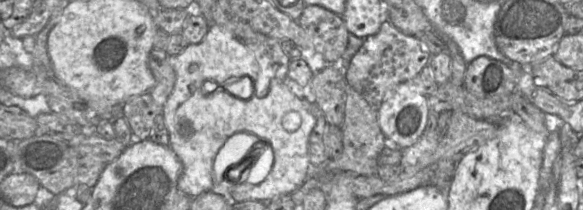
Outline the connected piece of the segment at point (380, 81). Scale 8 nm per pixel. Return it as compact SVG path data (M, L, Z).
M385 20L379 32L367 37L352 58L345 81L368 103L379 106L396 86L417 77L430 59L431 55L421 41L401 32Z

